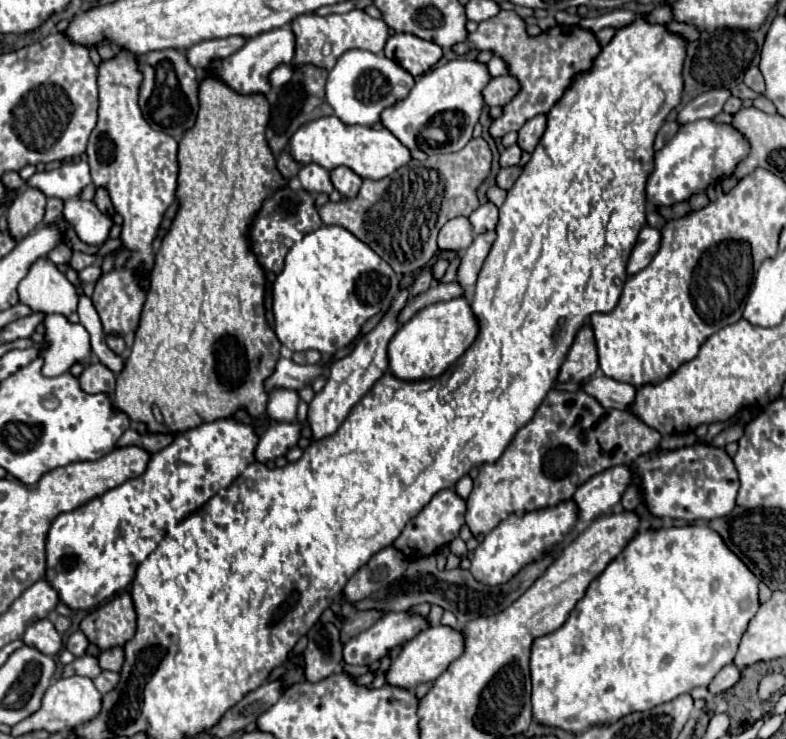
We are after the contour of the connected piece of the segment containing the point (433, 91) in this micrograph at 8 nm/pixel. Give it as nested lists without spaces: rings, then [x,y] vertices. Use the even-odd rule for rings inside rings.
[[[459,58],[459,60],[451,60],[443,66],[437,66],[433,68],[431,72],[425,72],[417,84],[413,86],[411,94],[401,100],[399,104],[395,104],[393,108],[387,108],[383,112],[383,126],[387,130],[391,130],[409,150],[425,150],[425,152],[459,152],[469,140],[471,140],[471,134],[473,134],[473,128],[475,124],[479,122],[479,116],[481,116],[481,110],[483,110],[483,88],[489,84],[491,76],[489,76],[489,70],[487,70],[487,64],[481,64],[477,60],[467,60],[467,58]],[[443,112],[457,112],[461,114],[463,122],[461,122],[461,134],[457,140],[451,140],[449,144],[443,144],[443,146],[437,146],[437,148],[431,148],[427,144],[427,140],[421,140],[419,132],[437,116],[437,114],[443,114]]]

